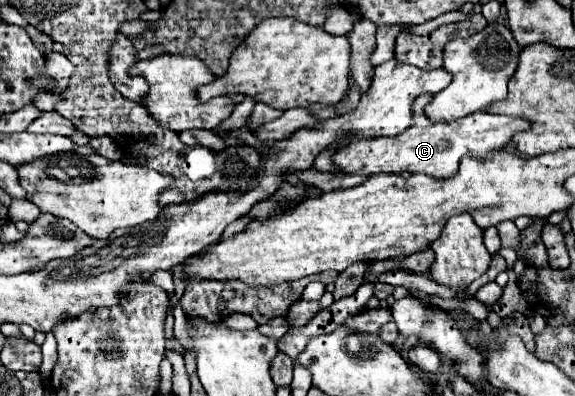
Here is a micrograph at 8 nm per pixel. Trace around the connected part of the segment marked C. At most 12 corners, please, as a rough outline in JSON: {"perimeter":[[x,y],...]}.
{"perimeter":[[413,103],[395,137],[335,153],[347,175],[425,173],[447,179],[463,155],[485,157],[531,125],[479,111],[433,123]]}

